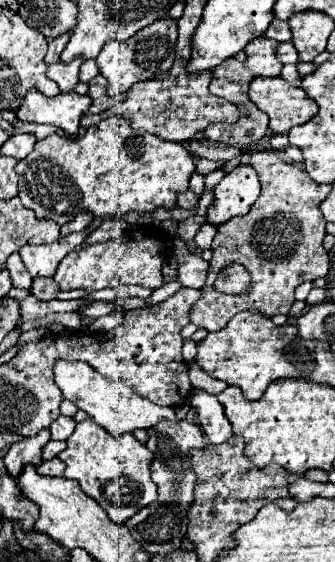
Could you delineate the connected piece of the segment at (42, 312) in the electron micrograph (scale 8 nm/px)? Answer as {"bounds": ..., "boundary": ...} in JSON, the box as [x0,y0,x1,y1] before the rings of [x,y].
{"bounds":[21,295,81,321],"boundary":[[[29,295],[27,299],[21,301],[21,321],[29,321],[29,319],[37,319],[37,317],[45,317],[51,313],[63,313],[63,311],[77,311],[81,307],[81,299],[77,301],[39,301],[33,295]]]}

